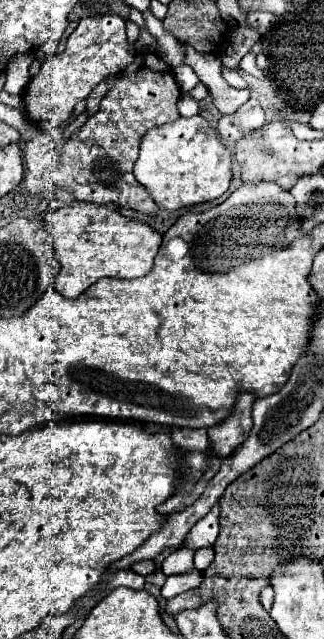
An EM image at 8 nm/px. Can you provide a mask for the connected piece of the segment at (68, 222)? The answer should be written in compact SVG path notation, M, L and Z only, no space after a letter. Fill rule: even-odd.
M71 202L49 211L43 218L53 238L53 248L61 264L55 280L57 292L65 298L81 296L101 278L141 278L153 268L153 258L161 246L161 234L143 222L129 220L117 212L117 206L99 206L87 202Z

